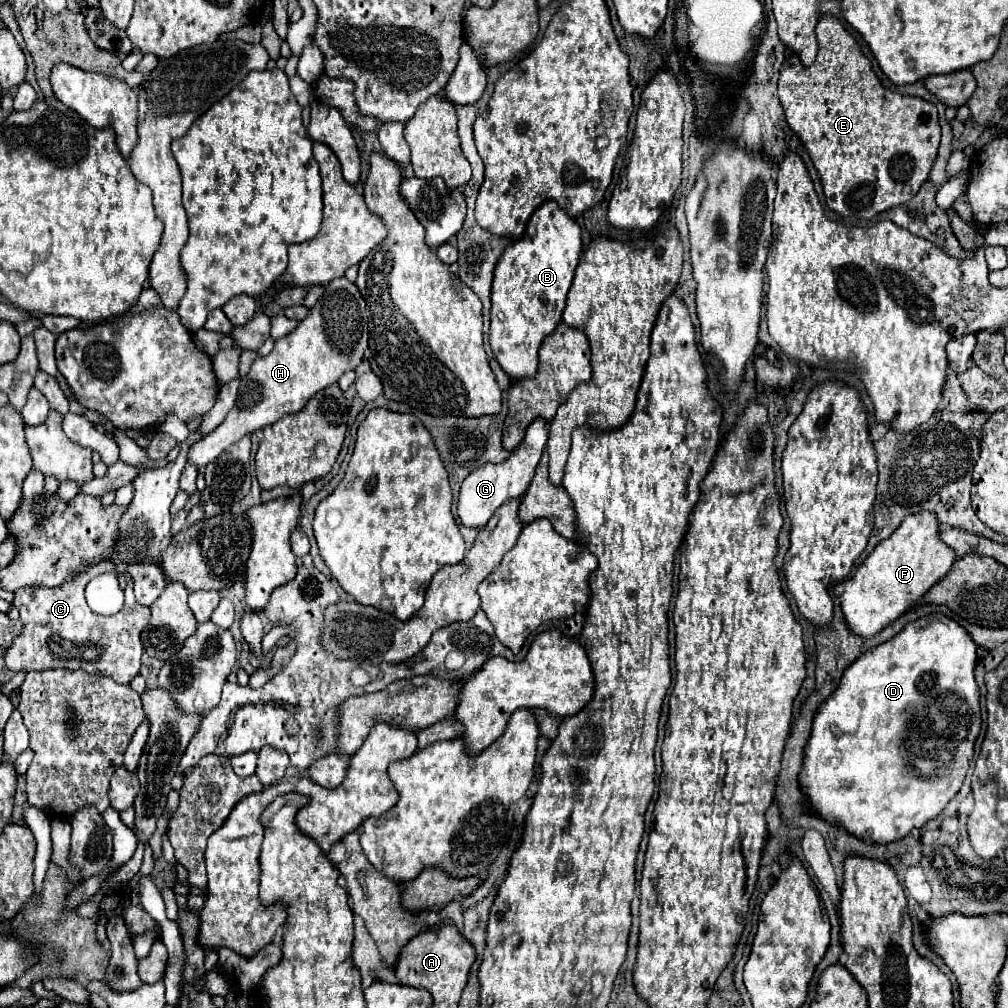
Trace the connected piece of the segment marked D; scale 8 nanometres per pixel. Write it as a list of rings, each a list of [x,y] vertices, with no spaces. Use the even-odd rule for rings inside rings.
[[[932,613],[928,617],[922,617],[914,623],[908,623],[904,627],[904,631],[900,631],[898,635],[894,635],[894,639],[888,639],[886,643],[874,647],[874,651],[866,651],[866,655],[862,655],[862,659],[856,659],[842,675],[842,681],[838,685],[838,689],[820,705],[820,709],[814,715],[814,723],[812,723],[812,735],[810,741],[806,745],[806,753],[804,753],[804,769],[800,773],[800,785],[802,791],[806,795],[806,805],[812,807],[818,815],[822,815],[824,819],[842,825],[848,833],[856,835],[858,839],[864,839],[868,843],[892,843],[898,841],[902,837],[906,837],[912,829],[922,827],[926,821],[938,817],[942,813],[942,809],[952,801],[952,797],[958,793],[958,789],[962,787],[962,781],[966,777],[972,753],[974,753],[974,743],[976,737],[980,735],[980,693],[978,693],[978,685],[974,679],[974,667],[978,661],[978,647],[972,639],[972,635],[968,631],[964,631],[964,627],[960,623],[956,623],[954,619],[942,615],[942,613]],[[938,749],[940,755],[940,781],[932,779],[924,779],[924,777],[916,777],[912,775],[914,765],[918,759],[922,757],[932,757],[930,753]]]

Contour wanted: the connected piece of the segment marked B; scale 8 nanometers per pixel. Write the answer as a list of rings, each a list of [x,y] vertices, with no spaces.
[[[554,201],[542,203],[534,211],[534,215],[530,217],[522,239],[512,243],[502,253],[502,259],[498,261],[498,267],[494,271],[494,283],[492,283],[492,309],[490,309],[488,341],[490,341],[490,347],[492,347],[492,353],[494,353],[496,361],[500,363],[500,367],[506,371],[506,375],[512,381],[536,375],[540,343],[550,331],[554,331],[554,327],[562,319],[566,293],[572,285],[574,271],[578,267],[580,255],[582,255],[580,227]]]

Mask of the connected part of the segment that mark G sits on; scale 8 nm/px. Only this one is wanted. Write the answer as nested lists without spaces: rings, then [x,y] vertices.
[[[536,419],[528,431],[526,431],[526,437],[524,441],[518,445],[518,449],[502,463],[484,463],[482,467],[474,469],[462,483],[460,487],[460,495],[458,495],[458,521],[460,525],[464,527],[474,527],[474,529],[482,529],[486,527],[488,519],[494,515],[494,511],[510,501],[510,499],[518,499],[526,493],[526,487],[530,485],[532,477],[534,477],[534,471],[536,471],[536,465],[542,457],[542,451],[546,447],[546,423],[542,419]]]

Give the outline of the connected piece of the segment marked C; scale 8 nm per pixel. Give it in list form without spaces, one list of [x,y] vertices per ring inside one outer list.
[[[100,561],[82,567],[78,573],[72,575],[70,581],[64,581],[58,587],[20,587],[14,597],[14,607],[20,611],[24,627],[22,635],[18,635],[18,639],[14,639],[14,643],[6,651],[6,667],[16,673],[48,669],[82,669],[90,675],[110,677],[116,683],[130,683],[140,673],[140,657],[144,651],[140,633],[150,621],[150,607],[136,603],[130,575],[116,571],[116,575],[122,575],[126,581],[124,607],[114,617],[94,615],[86,605],[84,587],[94,577],[94,573],[110,571],[116,571],[114,563]]]

